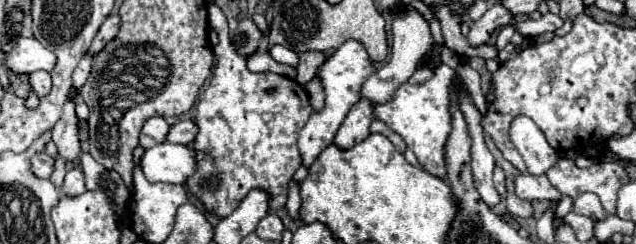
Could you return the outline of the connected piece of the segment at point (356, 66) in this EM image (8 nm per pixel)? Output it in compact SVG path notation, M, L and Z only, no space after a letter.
M347 41L343 43L317 71L317 77L321 77L321 83L323 83L323 89L325 89L325 107L321 111L315 111L311 113L309 121L305 123L305 127L301 129L299 133L299 153L301 153L301 159L303 159L303 167L309 167L317 155L333 143L345 115L349 113L351 105L357 103L359 99L359 89L361 89L361 83L375 71L373 63L369 61L367 57L367 51L361 43L357 41Z

